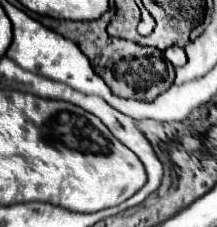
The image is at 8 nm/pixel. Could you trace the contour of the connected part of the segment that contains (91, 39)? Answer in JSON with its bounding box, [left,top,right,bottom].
[38,17,174,101]

